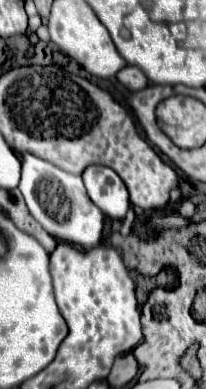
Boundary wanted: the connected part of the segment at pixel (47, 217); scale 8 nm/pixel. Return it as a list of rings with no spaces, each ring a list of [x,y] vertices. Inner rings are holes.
[[[29,153],[21,155],[21,161],[23,161],[23,179],[19,183],[19,191],[23,193],[29,213],[41,223],[41,227],[55,239],[81,245],[85,249],[99,245],[103,231],[103,213],[89,199],[83,179],[79,175],[61,171],[49,161],[43,161]]]

